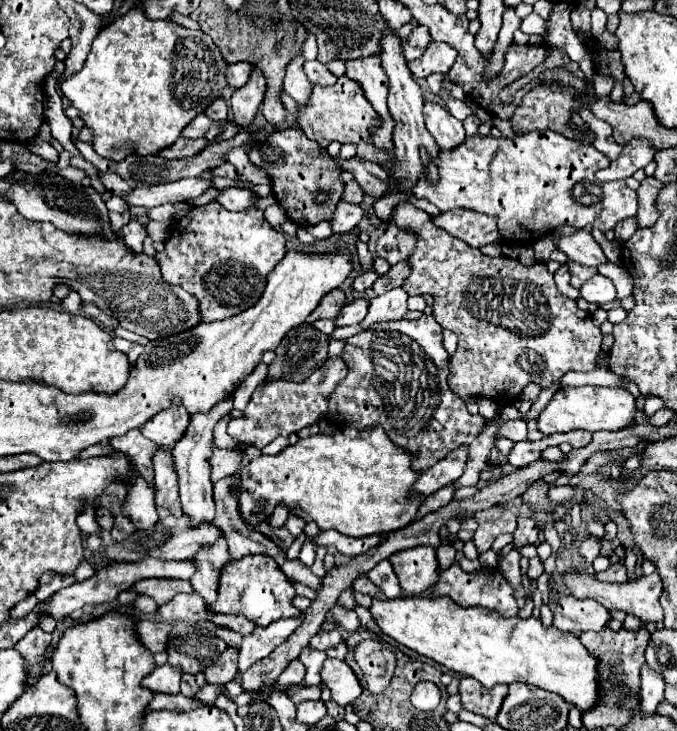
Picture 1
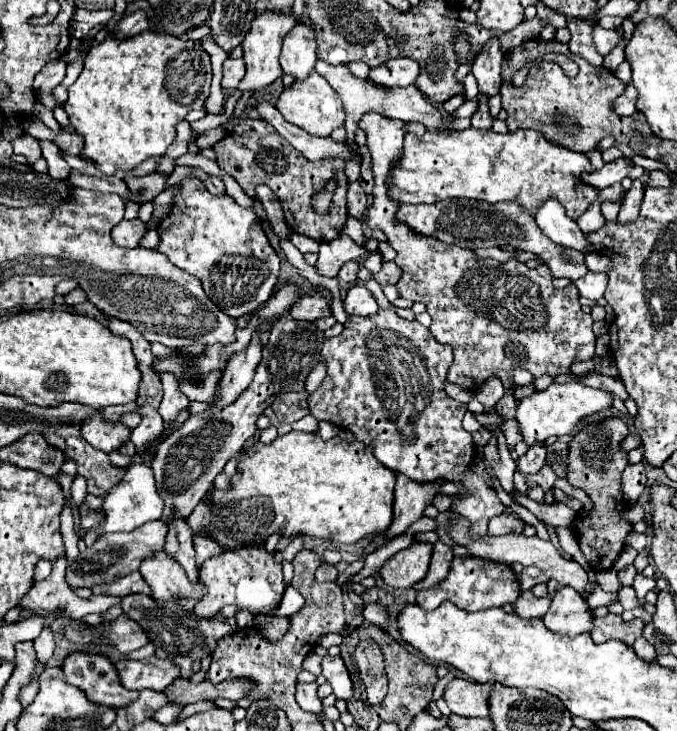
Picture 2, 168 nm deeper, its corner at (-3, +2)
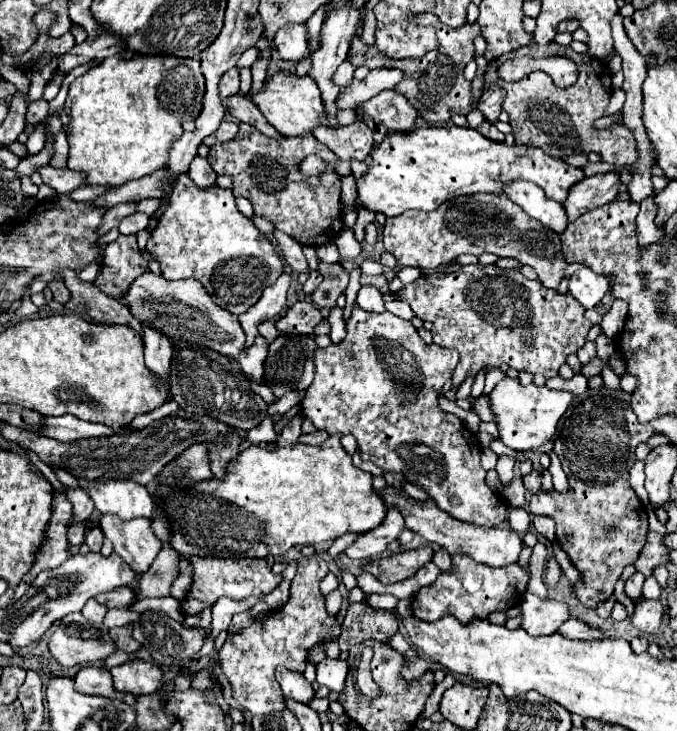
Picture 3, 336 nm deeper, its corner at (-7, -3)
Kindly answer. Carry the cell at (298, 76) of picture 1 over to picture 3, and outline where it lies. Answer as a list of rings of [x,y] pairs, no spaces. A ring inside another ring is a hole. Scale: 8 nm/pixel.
[[[284,25],[274,35],[276,49],[282,59],[304,59],[308,55],[306,25]]]

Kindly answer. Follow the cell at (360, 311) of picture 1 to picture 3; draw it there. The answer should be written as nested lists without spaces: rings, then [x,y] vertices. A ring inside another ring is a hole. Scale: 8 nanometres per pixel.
[[[360,287],[356,303],[364,309],[364,311],[374,311],[374,313],[382,313],[384,311],[384,301],[382,301],[382,293],[376,287]]]

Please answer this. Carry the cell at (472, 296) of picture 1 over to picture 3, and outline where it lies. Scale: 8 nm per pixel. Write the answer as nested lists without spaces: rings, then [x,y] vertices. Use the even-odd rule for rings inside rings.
[[[450,263],[440,267],[436,273],[426,275],[400,291],[400,299],[408,301],[416,317],[432,321],[434,343],[440,347],[456,349],[460,353],[458,367],[452,375],[452,385],[460,387],[462,381],[472,373],[476,375],[484,367],[498,367],[498,363],[510,363],[516,371],[540,373],[546,379],[558,375],[560,365],[566,363],[570,353],[576,353],[586,343],[586,333],[592,323],[584,317],[584,307],[570,295],[560,295],[554,289],[544,289],[540,281],[524,279],[518,269],[498,269],[496,265],[458,265]]]

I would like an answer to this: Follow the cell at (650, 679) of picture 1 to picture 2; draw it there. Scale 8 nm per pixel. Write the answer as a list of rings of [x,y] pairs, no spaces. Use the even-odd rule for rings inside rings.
[[[642,636],[640,640],[634,642],[634,652],[644,660],[644,662],[656,662],[656,650],[648,644],[648,640]]]

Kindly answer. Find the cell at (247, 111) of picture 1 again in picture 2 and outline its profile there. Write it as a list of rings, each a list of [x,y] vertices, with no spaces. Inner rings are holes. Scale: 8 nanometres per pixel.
[[[260,14],[252,20],[252,26],[242,42],[244,50],[244,62],[246,62],[246,76],[238,84],[240,92],[256,92],[264,90],[268,84],[272,84],[276,78],[282,76],[278,58],[280,58],[280,46],[282,38],[296,26],[294,14]]]

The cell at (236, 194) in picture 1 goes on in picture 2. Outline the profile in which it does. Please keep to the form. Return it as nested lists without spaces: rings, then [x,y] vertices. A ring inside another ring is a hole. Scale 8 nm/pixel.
[[[210,176],[210,178],[206,180],[206,188],[208,188],[208,192],[214,194],[214,196],[224,196],[224,194],[226,194],[224,182],[222,182],[218,176]]]

